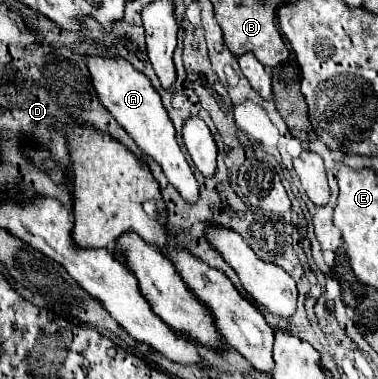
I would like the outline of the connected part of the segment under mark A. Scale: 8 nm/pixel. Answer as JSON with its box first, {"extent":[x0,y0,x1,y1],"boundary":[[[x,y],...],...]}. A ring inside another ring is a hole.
{"extent":[85,56,199,202],"boundary":[[[85,56],[87,70],[91,76],[93,90],[99,98],[99,102],[111,112],[111,116],[129,132],[129,136],[137,142],[137,146],[155,158],[159,166],[163,168],[167,180],[179,190],[179,194],[187,202],[197,202],[199,188],[197,180],[185,160],[185,154],[181,152],[177,140],[175,140],[175,128],[173,122],[167,116],[167,110],[161,104],[161,96],[151,86],[151,80],[135,70],[125,58],[103,58],[103,56]]]}

